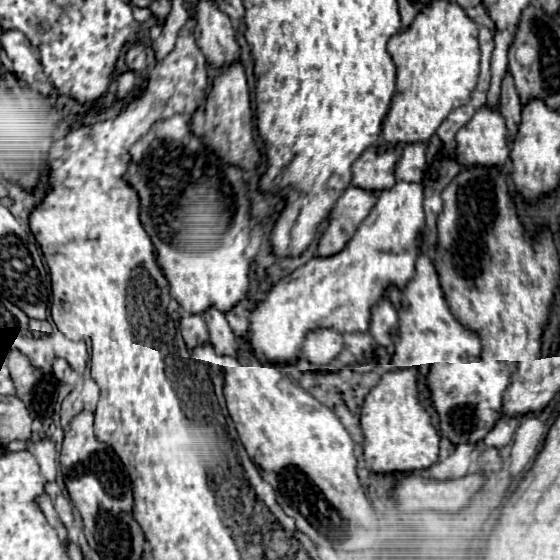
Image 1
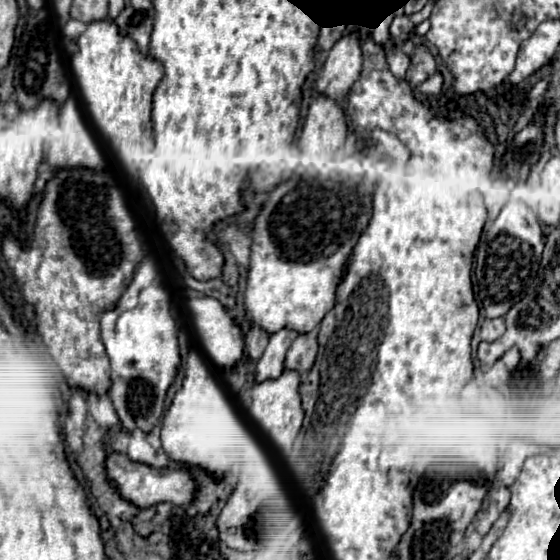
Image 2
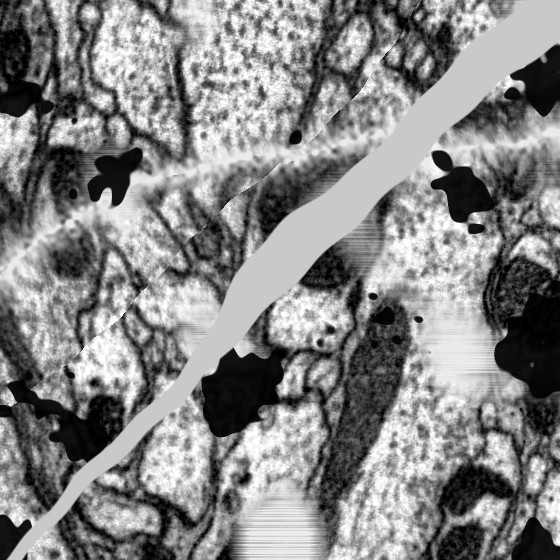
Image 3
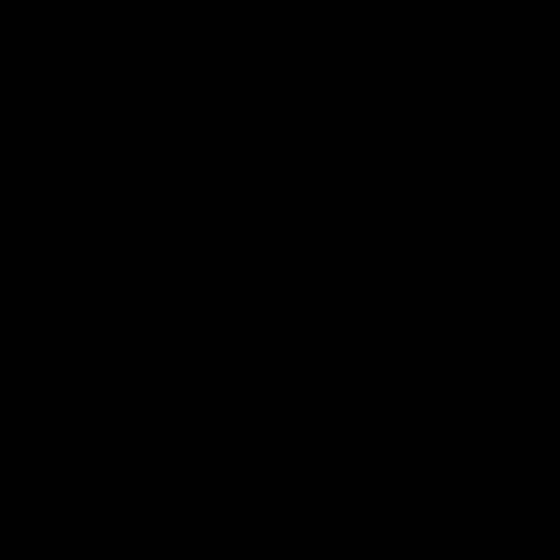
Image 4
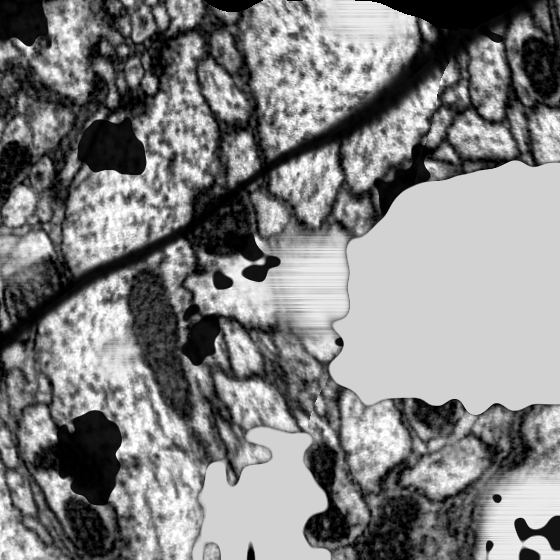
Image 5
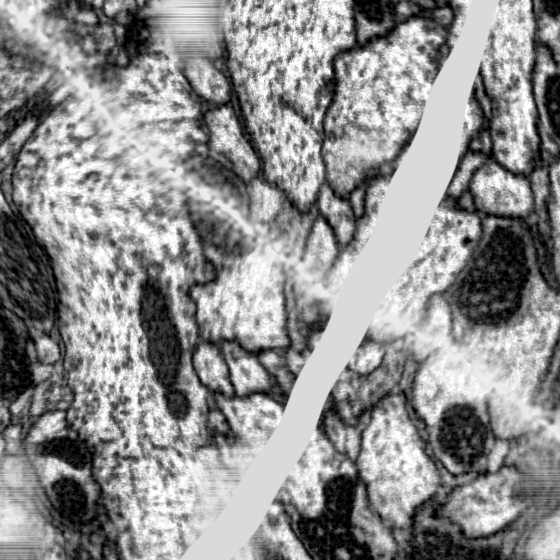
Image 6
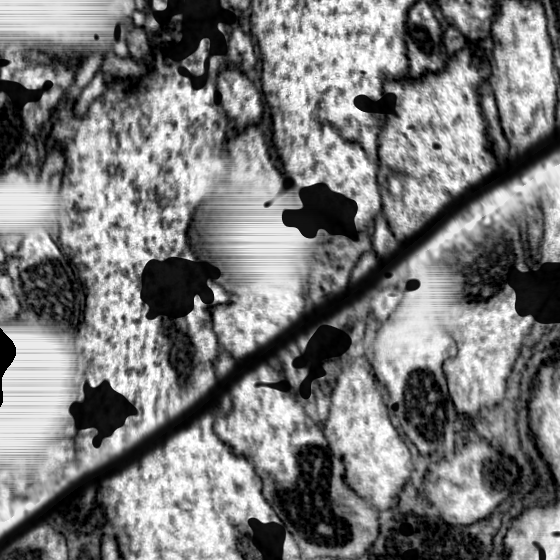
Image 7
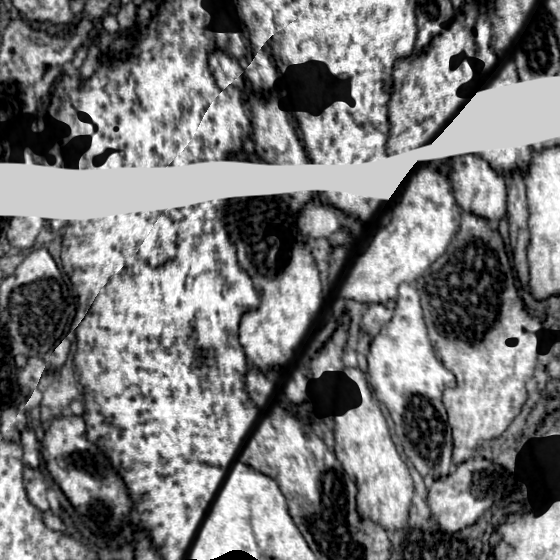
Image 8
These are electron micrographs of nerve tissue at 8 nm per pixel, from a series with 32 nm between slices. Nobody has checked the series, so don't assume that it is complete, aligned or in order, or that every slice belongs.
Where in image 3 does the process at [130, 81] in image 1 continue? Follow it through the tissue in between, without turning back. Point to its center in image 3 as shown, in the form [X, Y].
[424, 72]

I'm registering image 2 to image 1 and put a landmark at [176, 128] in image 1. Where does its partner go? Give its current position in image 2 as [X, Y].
[374, 139]

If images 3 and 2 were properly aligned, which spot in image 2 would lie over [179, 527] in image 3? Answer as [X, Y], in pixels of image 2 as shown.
[202, 492]

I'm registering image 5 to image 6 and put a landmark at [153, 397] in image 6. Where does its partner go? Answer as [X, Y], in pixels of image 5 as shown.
[145, 381]

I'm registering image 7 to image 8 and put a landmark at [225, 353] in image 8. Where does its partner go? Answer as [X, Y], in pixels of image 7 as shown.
[200, 340]

